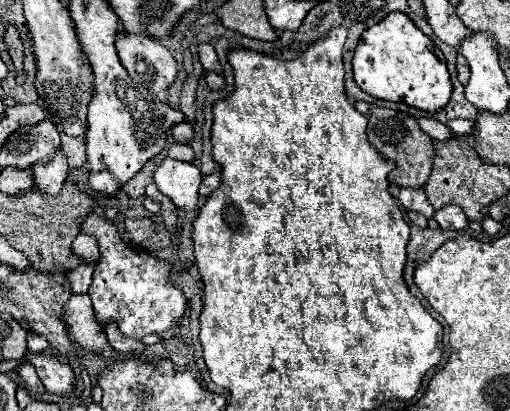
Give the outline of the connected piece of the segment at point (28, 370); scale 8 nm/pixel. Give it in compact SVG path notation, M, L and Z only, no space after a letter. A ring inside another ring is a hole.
M24 362L24 364L20 366L18 374L20 374L20 378L26 382L26 386L28 386L28 390L30 390L32 394L42 394L42 392L46 392L44 384L40 382L40 378L38 378L38 374L36 374L36 370L34 370L34 366L32 366L30 362Z

